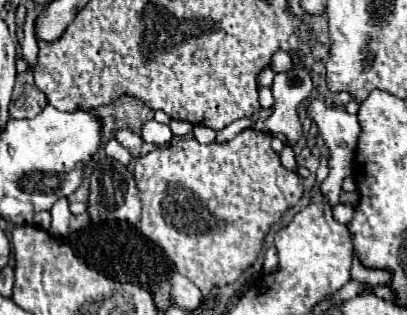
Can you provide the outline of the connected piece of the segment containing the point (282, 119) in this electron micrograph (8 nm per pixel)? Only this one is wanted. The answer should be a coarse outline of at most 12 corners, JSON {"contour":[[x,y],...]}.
{"contour":[[294,62],[274,78],[274,110],[252,125],[286,136],[280,160],[296,170],[298,108],[312,94],[310,70]]}

